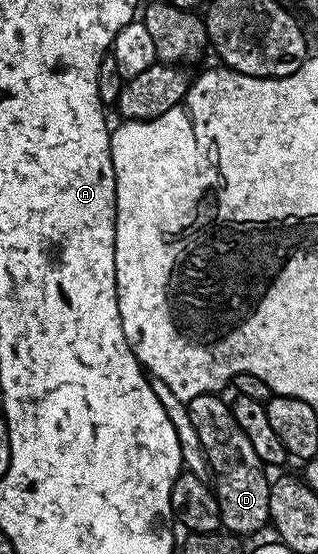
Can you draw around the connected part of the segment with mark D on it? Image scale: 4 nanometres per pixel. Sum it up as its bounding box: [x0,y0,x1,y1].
[187,394,271,536]

